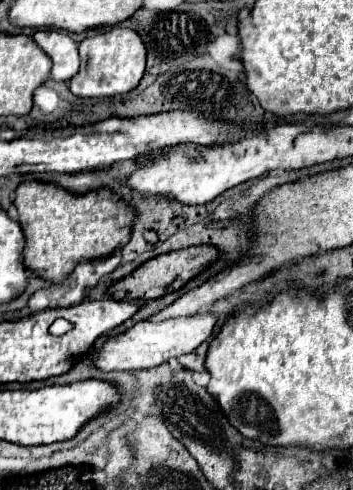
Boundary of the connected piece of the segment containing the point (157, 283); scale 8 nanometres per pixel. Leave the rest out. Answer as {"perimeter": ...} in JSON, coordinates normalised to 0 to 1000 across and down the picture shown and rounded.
{"perimeter":[[[547,502],[547,506],[518,506],[501,514],[456,518],[456,522],[416,531],[411,539],[399,539],[388,551],[360,559],[354,567],[320,576],[303,596],[320,612],[439,612],[490,592],[518,588],[547,563],[558,563],[575,547],[586,547],[592,535],[603,535],[615,522],[620,514],[603,502]]]}

